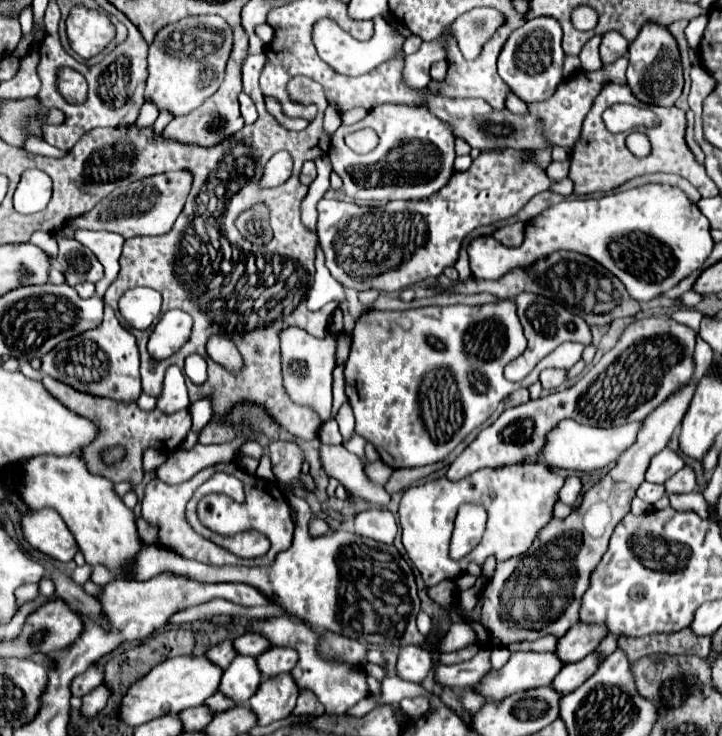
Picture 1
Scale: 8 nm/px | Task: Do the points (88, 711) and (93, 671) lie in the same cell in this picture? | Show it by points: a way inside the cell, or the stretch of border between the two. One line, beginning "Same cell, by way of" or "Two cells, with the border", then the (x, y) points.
Two cells, with the border (82, 698), (85, 695), (87, 695), (87, 693), (90, 693), (93, 689), (95, 689), (95, 687), (99, 687), (99, 685), (102, 685), (104, 682)

